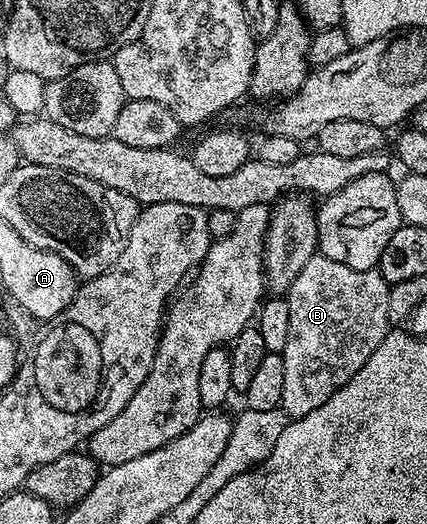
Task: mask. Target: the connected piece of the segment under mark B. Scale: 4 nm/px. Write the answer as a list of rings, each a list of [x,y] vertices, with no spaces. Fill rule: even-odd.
[[[317,252],[312,256],[312,260],[308,260],[308,264],[304,264],[304,268],[300,268],[300,276],[296,276],[296,280],[290,285],[286,298],[288,304],[288,344],[284,344],[281,353],[284,360],[284,396],[280,408],[286,413],[287,419],[293,420],[300,416],[308,416],[308,412],[316,412],[316,408],[320,408],[320,404],[324,404],[324,400],[332,397],[341,386],[348,384],[348,380],[352,380],[356,376],[356,372],[360,372],[360,368],[364,368],[368,356],[372,356],[372,352],[376,352],[376,348],[380,348],[380,344],[386,339],[386,334],[392,329],[392,323],[388,316],[390,288],[391,283],[386,282],[384,276],[378,273],[377,269],[348,268],[348,264],[336,264],[336,260],[328,260],[328,256]]]

